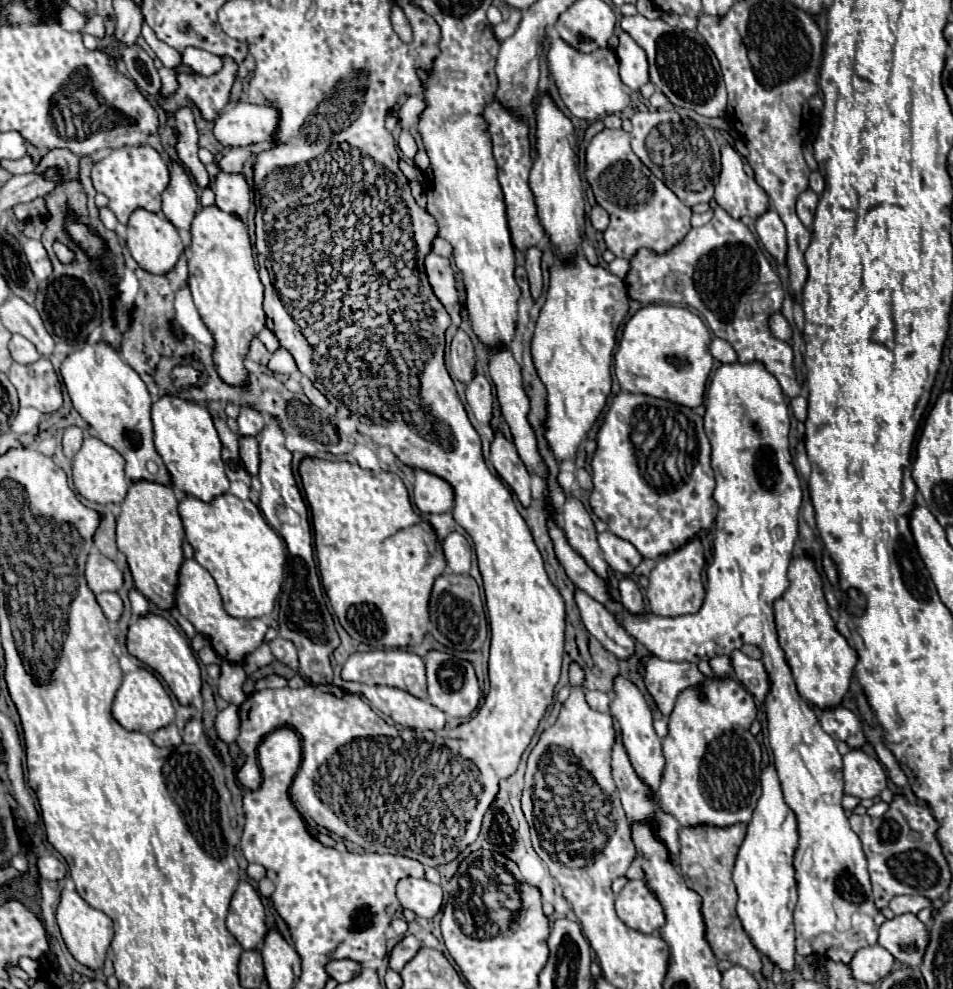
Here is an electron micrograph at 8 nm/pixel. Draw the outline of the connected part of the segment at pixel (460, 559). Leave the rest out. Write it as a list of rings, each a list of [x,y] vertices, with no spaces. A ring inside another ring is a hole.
[[[449,533],[443,541],[447,567],[455,575],[467,575],[471,567],[471,545],[459,533]]]

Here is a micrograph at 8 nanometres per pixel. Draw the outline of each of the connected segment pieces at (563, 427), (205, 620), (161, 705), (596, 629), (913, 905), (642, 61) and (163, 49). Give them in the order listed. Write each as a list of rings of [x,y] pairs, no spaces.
[[[579,253],[569,263],[551,267],[547,301],[537,319],[531,355],[547,389],[545,439],[559,463],[573,459],[597,423],[611,393],[615,333],[629,311],[627,287],[601,265],[593,267]]]
[[[185,559],[181,569],[179,569],[179,583],[177,583],[177,589],[175,589],[175,603],[177,603],[177,609],[181,611],[181,615],[193,623],[197,633],[205,635],[211,641],[211,647],[217,651],[217,655],[223,661],[241,663],[247,653],[255,651],[263,643],[263,637],[269,629],[263,619],[241,621],[241,619],[235,619],[235,617],[229,617],[223,611],[221,595],[217,591],[217,585],[215,585],[213,577],[195,559]]]
[[[135,669],[123,677],[123,683],[113,701],[113,719],[127,731],[139,731],[145,735],[155,733],[161,727],[167,727],[175,719],[175,709],[171,697],[159,683],[159,679],[147,669]]]
[[[575,589],[575,603],[581,613],[581,621],[585,629],[597,637],[607,651],[611,651],[619,659],[627,659],[633,653],[633,639],[625,633],[625,629],[615,621],[613,613],[583,589]]]
[[[897,895],[889,901],[889,909],[895,915],[903,915],[903,913],[919,913],[921,909],[931,907],[931,901],[927,897],[913,897],[913,895]]]
[[[619,35],[619,47],[617,47],[617,59],[621,65],[621,81],[633,91],[637,97],[637,91],[649,83],[649,63],[645,51],[627,35]]]
[[[143,23],[143,27],[141,27],[141,35],[143,35],[143,39],[149,43],[156,57],[160,59],[165,67],[175,69],[175,67],[181,65],[181,53],[157,39],[155,33],[151,31],[151,27],[147,23]]]

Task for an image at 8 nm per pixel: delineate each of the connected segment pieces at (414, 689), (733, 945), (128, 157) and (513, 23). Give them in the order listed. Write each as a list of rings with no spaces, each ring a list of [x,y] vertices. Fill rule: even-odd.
[[[383,649],[383,651],[369,651],[369,653],[353,653],[341,671],[341,677],[347,681],[363,683],[363,677],[369,679],[373,685],[387,685],[407,691],[419,699],[427,699],[427,685],[425,685],[425,663],[419,655],[401,651],[401,649]]]
[[[701,825],[701,829],[681,829],[679,833],[679,873],[683,881],[701,895],[703,899],[703,919],[705,919],[705,937],[715,953],[717,959],[731,961],[733,965],[745,967],[749,973],[761,973],[763,961],[761,953],[753,945],[751,937],[745,933],[737,913],[737,891],[731,881],[731,869],[735,865],[737,851],[745,839],[747,825],[731,825],[725,829],[713,829],[707,825]]]
[[[141,145],[113,149],[93,165],[91,177],[97,193],[109,197],[109,209],[115,213],[119,223],[127,225],[131,213],[137,209],[147,209],[161,215],[161,193],[169,185],[169,167],[153,147]]]
[[[511,9],[511,17],[509,17],[509,21],[505,21],[503,25],[495,25],[495,27],[493,27],[495,37],[497,37],[499,41],[505,41],[507,37],[511,37],[511,35],[515,33],[515,29],[517,29],[519,21],[521,21],[521,11]]]

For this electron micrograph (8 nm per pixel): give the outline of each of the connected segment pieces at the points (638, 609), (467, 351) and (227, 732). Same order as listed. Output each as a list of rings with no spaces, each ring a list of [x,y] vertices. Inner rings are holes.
[[[629,577],[621,579],[621,583],[619,583],[619,593],[621,593],[621,603],[623,603],[623,607],[625,607],[629,613],[641,615],[641,613],[647,611],[647,609],[645,609],[645,603],[643,603],[643,593],[641,593],[641,589],[637,587],[637,583],[635,583],[633,579],[629,579]]]
[[[459,329],[451,341],[451,371],[461,383],[469,383],[475,369],[475,355],[469,337]]]
[[[229,705],[227,709],[219,711],[215,717],[215,733],[223,743],[233,743],[239,733],[239,715],[237,707]]]

